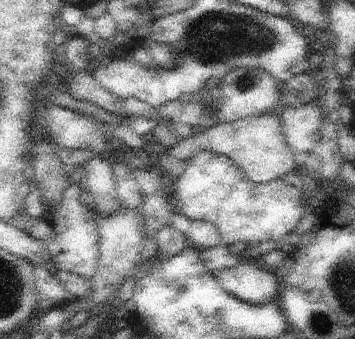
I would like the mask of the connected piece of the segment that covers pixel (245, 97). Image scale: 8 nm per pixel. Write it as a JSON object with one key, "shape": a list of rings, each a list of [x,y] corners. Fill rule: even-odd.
{"shape":[[[234,68],[224,76],[220,88],[222,88],[222,98],[218,98],[220,104],[216,118],[218,124],[228,124],[244,118],[258,118],[264,116],[266,112],[280,108],[280,84],[260,68]]]}

